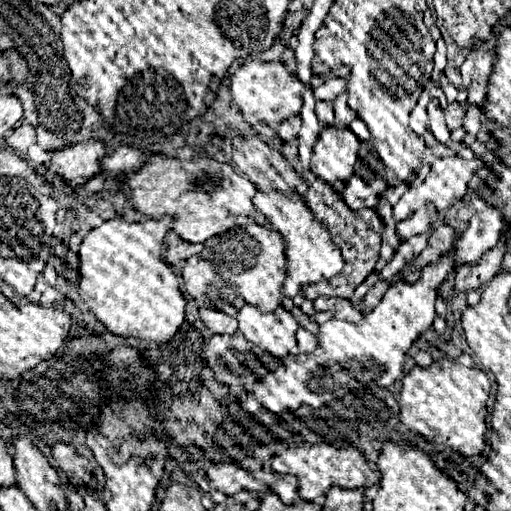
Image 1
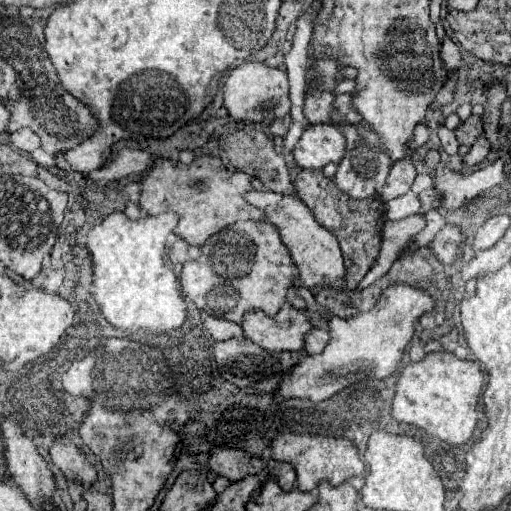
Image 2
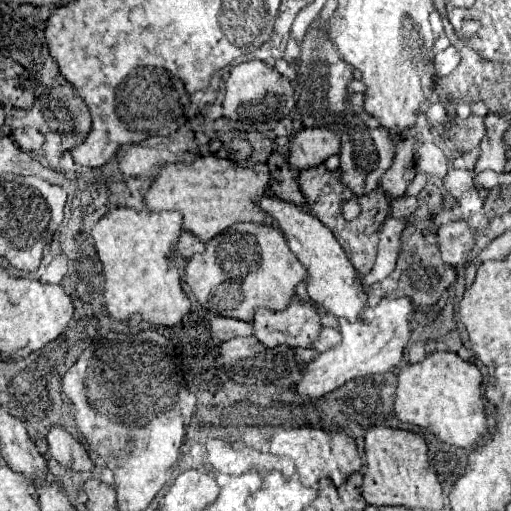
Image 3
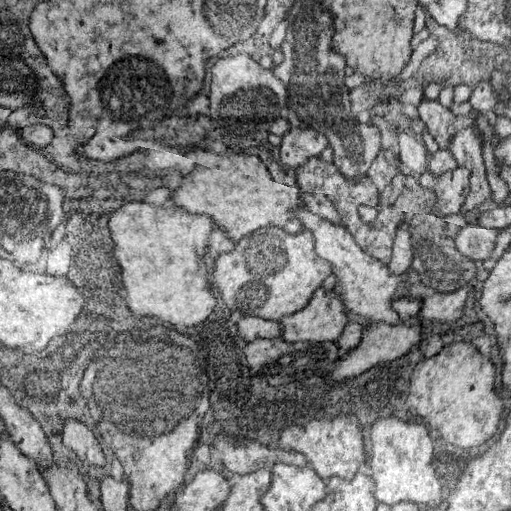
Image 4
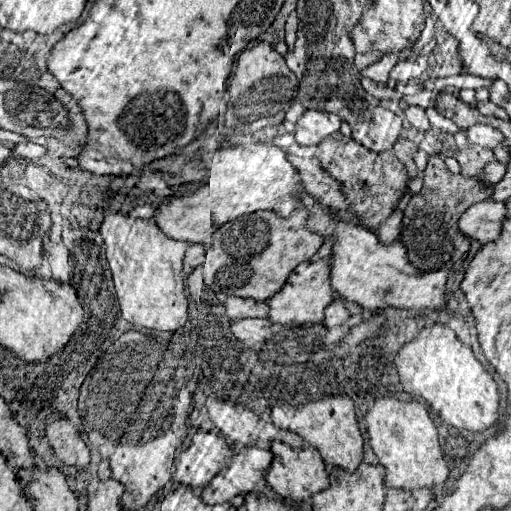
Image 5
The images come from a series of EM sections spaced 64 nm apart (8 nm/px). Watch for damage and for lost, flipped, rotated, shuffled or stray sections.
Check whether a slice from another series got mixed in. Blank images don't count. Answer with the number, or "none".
none

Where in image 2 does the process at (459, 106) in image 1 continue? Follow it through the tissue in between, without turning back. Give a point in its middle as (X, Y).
(469, 132)

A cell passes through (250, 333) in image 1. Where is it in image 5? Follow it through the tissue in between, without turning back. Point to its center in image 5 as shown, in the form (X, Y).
(307, 294)

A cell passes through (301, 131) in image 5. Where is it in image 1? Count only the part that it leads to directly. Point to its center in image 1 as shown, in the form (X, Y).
(335, 155)

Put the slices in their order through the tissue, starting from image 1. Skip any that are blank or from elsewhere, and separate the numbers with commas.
1, 2, 3, 4, 5

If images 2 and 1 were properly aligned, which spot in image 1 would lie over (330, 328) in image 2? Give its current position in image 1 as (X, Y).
(328, 329)

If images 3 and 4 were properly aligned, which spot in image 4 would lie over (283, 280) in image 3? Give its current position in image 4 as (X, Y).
(303, 281)

